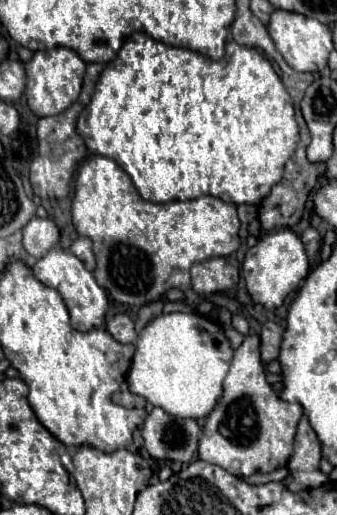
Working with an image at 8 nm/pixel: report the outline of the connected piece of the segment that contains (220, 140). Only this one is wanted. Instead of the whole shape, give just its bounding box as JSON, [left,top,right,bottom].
[76,31,300,205]

